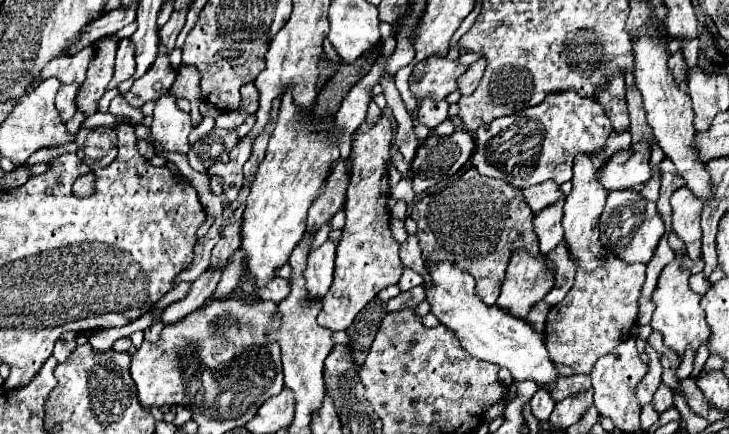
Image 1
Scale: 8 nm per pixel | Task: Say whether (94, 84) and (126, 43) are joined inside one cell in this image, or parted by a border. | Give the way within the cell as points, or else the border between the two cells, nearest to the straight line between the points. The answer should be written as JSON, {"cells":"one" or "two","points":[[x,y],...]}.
{"cells":"two","points":[[107,90],[108,84],[110,83],[110,80],[112,80],[114,75],[115,55],[119,40]]}

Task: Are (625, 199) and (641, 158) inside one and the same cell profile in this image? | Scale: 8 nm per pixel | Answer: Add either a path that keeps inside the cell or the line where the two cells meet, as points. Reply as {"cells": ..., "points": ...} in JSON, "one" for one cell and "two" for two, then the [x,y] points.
{"cells":"two","points":[[609,193],[613,191],[629,189]]}

